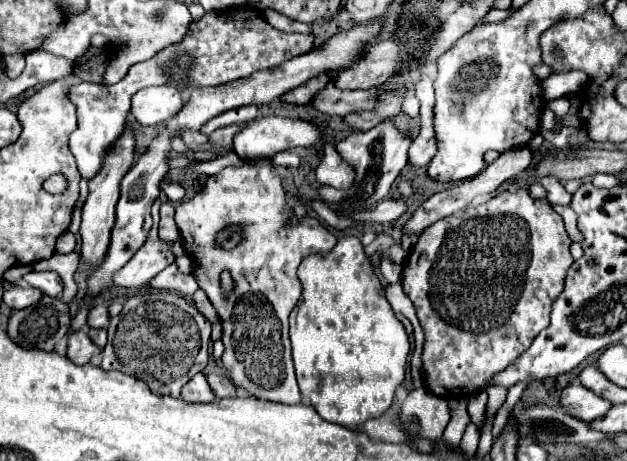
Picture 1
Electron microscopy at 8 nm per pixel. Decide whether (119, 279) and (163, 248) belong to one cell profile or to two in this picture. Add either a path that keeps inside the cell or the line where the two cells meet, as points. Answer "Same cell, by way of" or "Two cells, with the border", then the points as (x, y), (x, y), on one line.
Same cell, by way of (135, 280), (153, 248)

